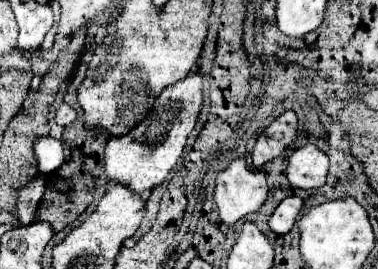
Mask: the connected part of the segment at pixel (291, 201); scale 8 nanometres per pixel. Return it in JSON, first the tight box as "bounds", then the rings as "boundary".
{"bounds":[270,196,302,234],"boundary":[[[288,196],[284,198],[278,208],[274,210],[274,214],[270,216],[270,228],[276,232],[276,234],[286,234],[292,230],[298,214],[302,210],[302,198],[298,196]]]}

